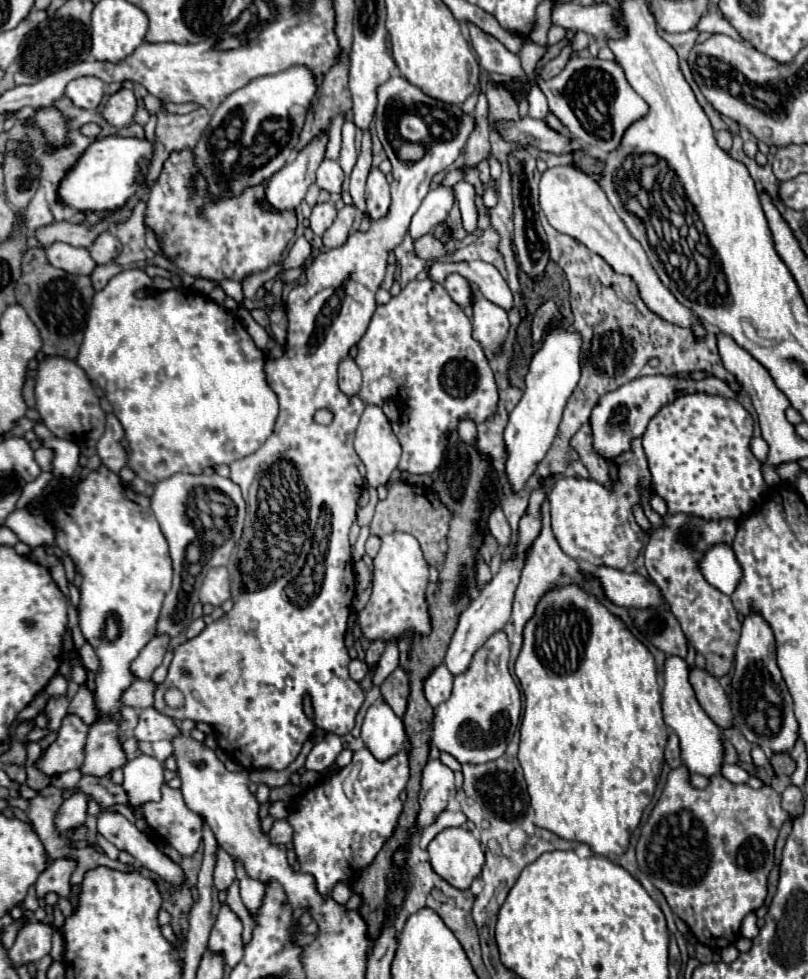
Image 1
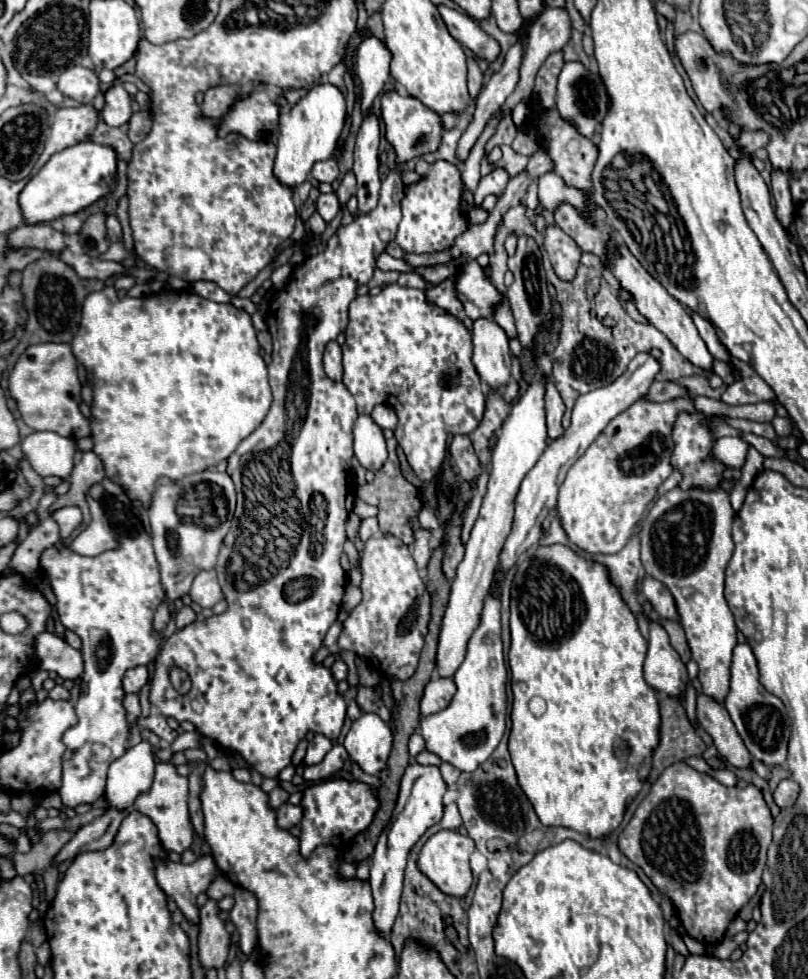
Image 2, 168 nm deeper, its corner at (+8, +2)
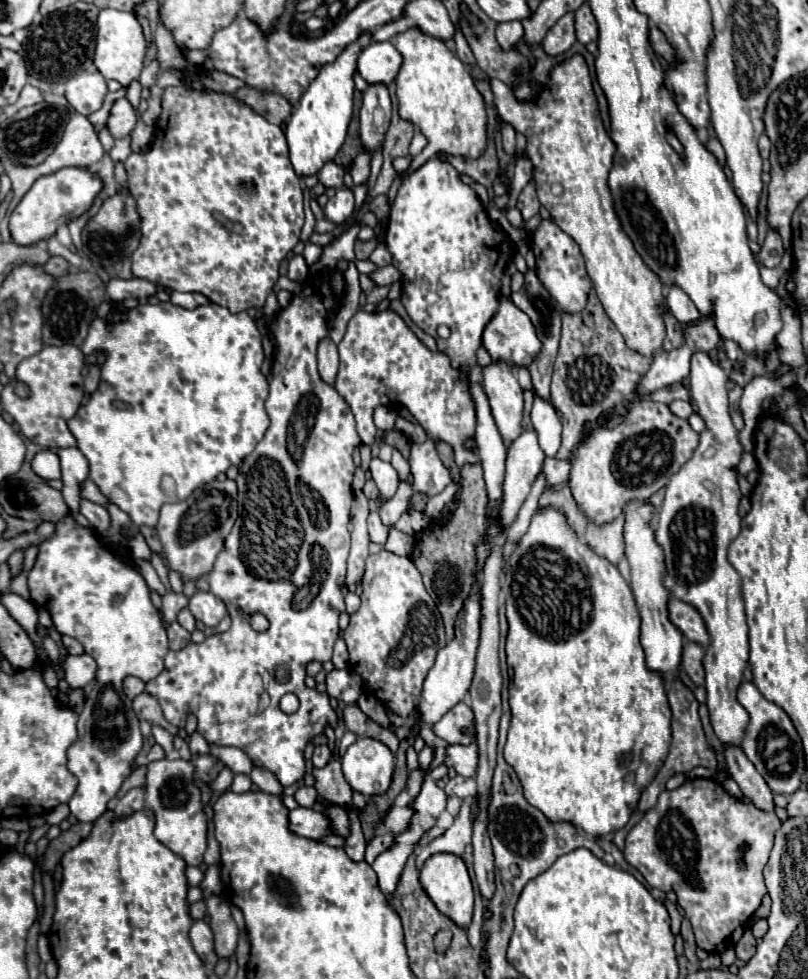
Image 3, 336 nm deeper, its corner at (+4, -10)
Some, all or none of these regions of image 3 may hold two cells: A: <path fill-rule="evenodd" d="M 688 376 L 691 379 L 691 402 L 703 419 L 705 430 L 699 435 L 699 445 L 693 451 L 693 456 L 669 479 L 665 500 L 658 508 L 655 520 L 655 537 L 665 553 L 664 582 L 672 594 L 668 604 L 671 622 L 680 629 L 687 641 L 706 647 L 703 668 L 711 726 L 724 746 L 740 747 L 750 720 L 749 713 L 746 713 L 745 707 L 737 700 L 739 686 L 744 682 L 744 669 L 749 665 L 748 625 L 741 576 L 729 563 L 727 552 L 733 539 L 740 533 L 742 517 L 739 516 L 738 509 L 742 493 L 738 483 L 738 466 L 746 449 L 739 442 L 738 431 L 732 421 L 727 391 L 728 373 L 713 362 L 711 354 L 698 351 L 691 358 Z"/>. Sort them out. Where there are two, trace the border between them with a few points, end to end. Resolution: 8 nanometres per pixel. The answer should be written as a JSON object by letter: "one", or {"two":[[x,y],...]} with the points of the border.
{"A":{"two":[[672,596],[689,602],[702,617],[709,635],[709,642],[706,648]]}}

